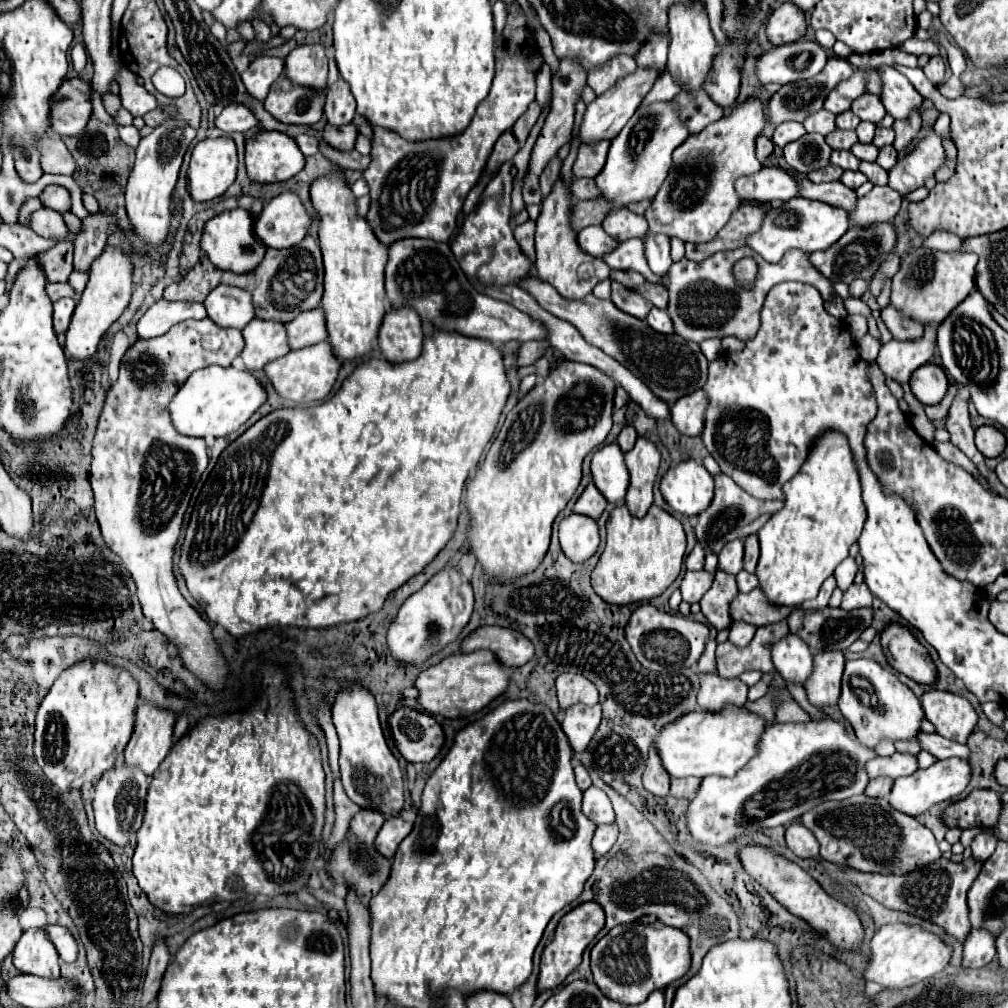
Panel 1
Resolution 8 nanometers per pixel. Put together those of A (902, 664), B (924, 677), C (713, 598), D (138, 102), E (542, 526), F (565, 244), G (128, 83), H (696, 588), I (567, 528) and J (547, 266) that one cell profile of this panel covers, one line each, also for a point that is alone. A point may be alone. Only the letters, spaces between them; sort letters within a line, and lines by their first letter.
A B
C
D G
E
F J
H
I

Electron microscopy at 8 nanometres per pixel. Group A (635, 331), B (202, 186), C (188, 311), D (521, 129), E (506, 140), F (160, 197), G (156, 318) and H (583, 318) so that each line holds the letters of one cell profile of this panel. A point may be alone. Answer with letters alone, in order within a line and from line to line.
A H
B
C G
D
E
F

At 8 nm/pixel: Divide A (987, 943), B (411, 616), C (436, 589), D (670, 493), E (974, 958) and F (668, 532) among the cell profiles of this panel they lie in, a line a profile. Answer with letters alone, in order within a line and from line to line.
A E
B C
D
F

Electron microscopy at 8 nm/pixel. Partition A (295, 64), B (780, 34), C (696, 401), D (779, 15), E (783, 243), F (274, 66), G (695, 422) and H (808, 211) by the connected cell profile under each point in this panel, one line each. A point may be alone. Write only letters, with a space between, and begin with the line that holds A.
A
B D
C G
E H
F

